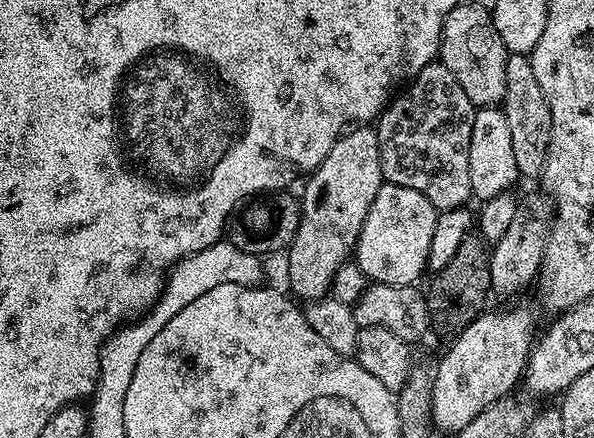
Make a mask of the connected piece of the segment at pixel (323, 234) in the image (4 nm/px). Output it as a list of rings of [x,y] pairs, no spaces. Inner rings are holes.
[[[357,124],[346,130],[331,152],[327,152],[323,164],[308,175],[306,182],[309,183],[305,191],[299,194],[301,219],[297,235],[287,247],[290,260],[288,289],[298,299],[312,300],[330,293],[336,270],[350,261],[357,249],[363,220],[367,220],[367,212],[383,184],[376,129],[369,124]]]

